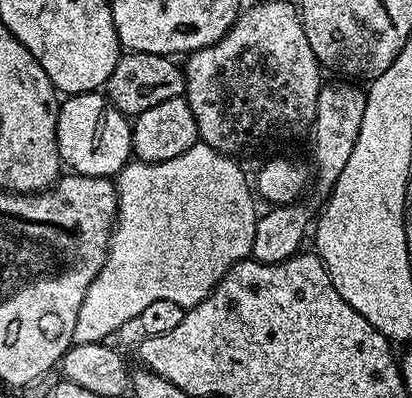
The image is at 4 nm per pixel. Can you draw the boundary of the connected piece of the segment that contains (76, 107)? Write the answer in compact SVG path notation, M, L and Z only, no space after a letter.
M102 92L77 93L68 96L60 104L59 118L57 119L57 147L59 148L60 162L70 172L89 175L90 177L114 178L123 169L128 161L132 160L131 152L132 122Z

